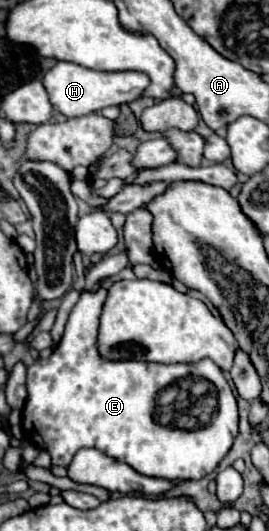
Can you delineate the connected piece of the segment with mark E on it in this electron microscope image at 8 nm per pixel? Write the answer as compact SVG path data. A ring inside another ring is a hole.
M99 288L95 294L83 292L79 302L73 306L73 310L69 314L63 338L57 344L57 348L53 350L53 354L45 360L33 362L27 368L27 392L29 392L29 396L27 396L27 402L23 408L23 428L33 428L33 430L29 430L29 440L35 446L39 446L41 450L49 452L53 466L69 466L69 462L73 460L77 450L97 448L97 450L105 452L107 456L115 458L117 462L129 464L131 468L135 468L143 476L155 476L155 478L167 478L167 480L199 480L199 478L211 474L217 468L217 464L223 460L223 456L229 452L229 448L233 446L233 440L237 436L237 420L239 420L237 400L235 400L221 368L209 358L199 360L195 364L153 364L153 362L137 362L137 360L105 360L105 358L101 358L99 348L97 348L97 332L99 332L99 316L101 316L101 308L103 308L105 300L107 300L105 288ZM161 392L167 392L167 398L163 398Z

